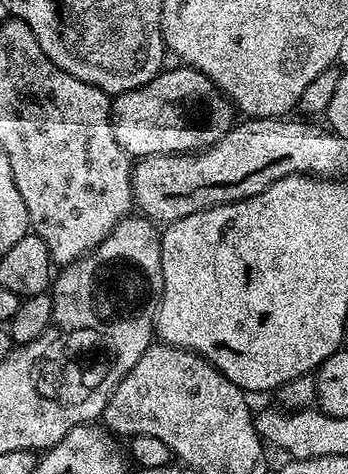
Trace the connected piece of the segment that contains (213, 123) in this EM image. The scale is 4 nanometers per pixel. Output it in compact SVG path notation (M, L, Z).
M185 64L175 65L175 70L163 69L148 84L140 88L125 90L117 95L110 104L110 123L114 126L114 135L129 154L131 159L137 160L156 156L157 154L197 154L199 150L207 150L209 146L215 146L236 124L235 107L229 98L225 97L218 85L208 76L204 76L198 70L191 70Z

